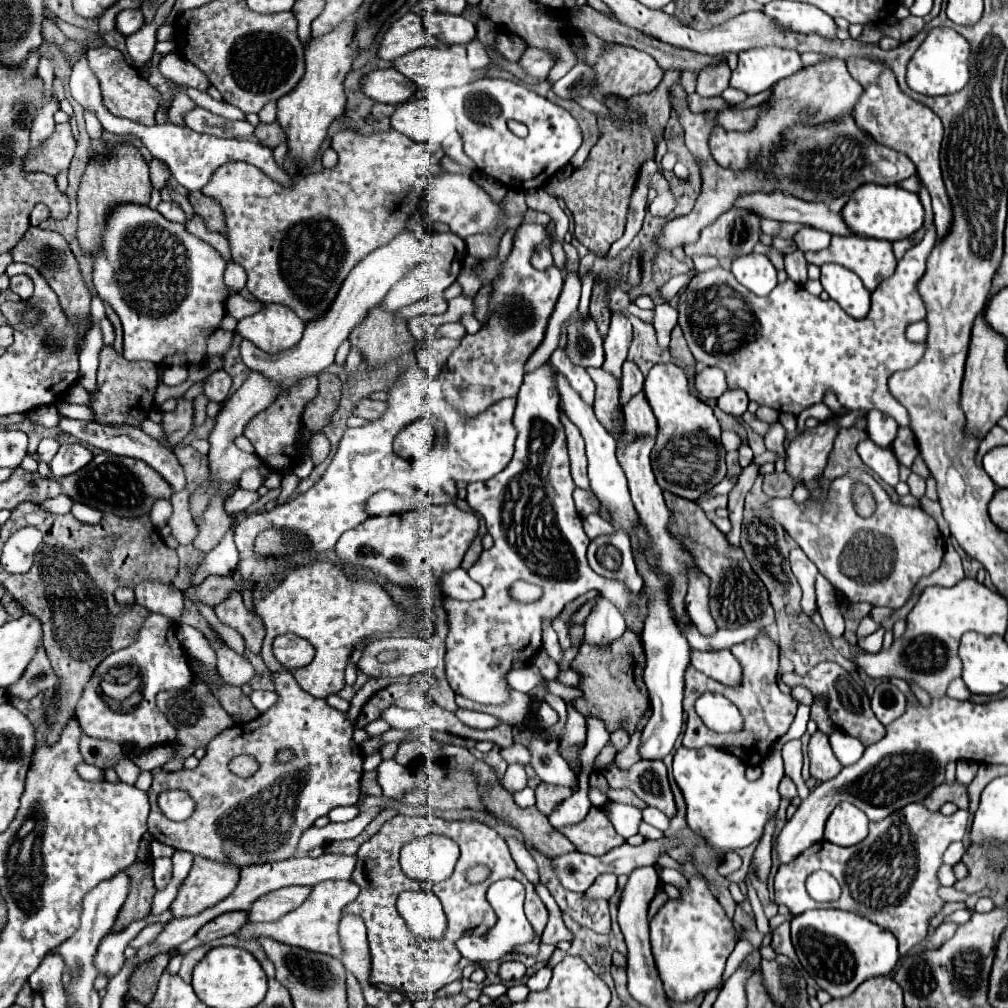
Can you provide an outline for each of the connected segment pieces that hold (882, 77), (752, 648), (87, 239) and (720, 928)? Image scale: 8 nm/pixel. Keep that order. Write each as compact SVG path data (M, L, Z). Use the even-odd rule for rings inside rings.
M851 56L847 60L847 68L851 76L863 86L863 96L855 106L855 122L861 130L865 130L877 144L887 148L905 152L917 166L917 172L927 186L931 200L933 200L933 214L935 214L935 228L937 228L937 242L941 242L951 224L953 224L953 206L949 204L949 196L943 186L941 168L939 168L939 152L941 152L941 138L943 138L943 124L941 120L927 108L925 104L905 96L893 76L893 70L881 62L867 56Z
M767 632L757 634L757 638L753 638L753 640L745 640L741 644L731 646L731 652L743 666L743 686L739 686L739 688L727 688L711 678L707 678L705 674L697 672L693 666L687 668L683 710L687 712L689 718L687 718L687 730L683 734L683 746L687 746L687 748L701 748L707 744L717 746L717 748L731 752L733 756L737 756L745 764L755 766L755 764L763 762L763 758L769 754L769 748L773 746L773 742L789 730L789 726L795 718L795 712L797 712L797 702L791 696L781 694L781 690L777 686L779 646L777 646L777 642L771 640L771 636ZM705 692L719 692L719 694L727 696L739 708L739 712L743 716L741 732L717 734L717 732L709 730L705 724L701 724L701 718L697 716L697 712L693 712L693 702Z
M121 144L111 154L107 154L107 162L91 162L87 164L87 170L81 178L79 186L79 230L77 240L85 256L95 258L97 252L101 252L103 232L105 232L105 218L113 212L113 208L121 204L139 204L149 206L151 200L151 182L149 182L149 166L141 158L141 154L129 146Z
M695 872L687 876L687 888L681 890L681 896L675 900L667 900L659 912L651 920L651 946L653 946L653 956L657 970L661 974L665 992L669 1000L691 1000L699 992L709 992L711 988L717 988L721 984L721 976L725 970L727 956L735 948L735 938L733 938L733 924L725 916L721 904L709 890L709 880L705 874Z

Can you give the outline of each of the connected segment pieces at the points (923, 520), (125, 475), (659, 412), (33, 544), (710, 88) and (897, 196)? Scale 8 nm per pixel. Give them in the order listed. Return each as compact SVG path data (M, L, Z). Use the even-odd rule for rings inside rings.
M857 468L833 480L829 496L821 506L797 506L791 498L771 498L769 510L773 520L793 536L819 572L851 602L901 608L911 598L917 580L933 574L943 560L943 536L937 522L921 508L893 504L871 474ZM857 484L869 486L877 502L877 510L871 518L861 518L855 512L853 488Z
M109 452L97 454L85 468L71 476L63 476L59 480L63 486L63 492L73 498L73 502L87 504L91 508L97 508L105 514L115 514L121 518L137 518L151 512L153 504L161 498L171 498L173 488L165 478L155 472L149 464L137 460L137 458L125 458L115 456Z
M673 362L655 364L643 384L645 398L659 422L657 442L651 450L651 466L657 484L663 490L679 494L687 500L697 500L719 484L725 470L725 450L721 446L721 428L713 410L689 394L687 374ZM697 438L697 440L691 440Z
M21 528L15 532L3 548L1 564L7 572L27 572L33 564L37 546L41 544L41 532L37 528Z
M717 62L709 64L699 72L697 78L697 94L699 96L719 96L727 86L729 86L729 76L731 70L727 62Z
M863 184L851 196L845 208L841 210L845 224L859 236L879 238L879 240L903 240L915 234L925 220L925 210L915 192L907 192L897 186L879 186L879 184Z

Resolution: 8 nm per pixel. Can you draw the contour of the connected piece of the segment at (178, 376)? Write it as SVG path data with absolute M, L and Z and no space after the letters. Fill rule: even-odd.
M171 366L171 368L165 368L163 370L163 382L167 386L177 386L181 382L187 380L187 368L181 368L181 366Z

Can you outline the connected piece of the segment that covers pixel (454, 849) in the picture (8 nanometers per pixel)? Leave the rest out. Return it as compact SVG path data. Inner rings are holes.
M429 834L401 848L403 872L419 882L443 882L453 874L459 846L447 838Z

